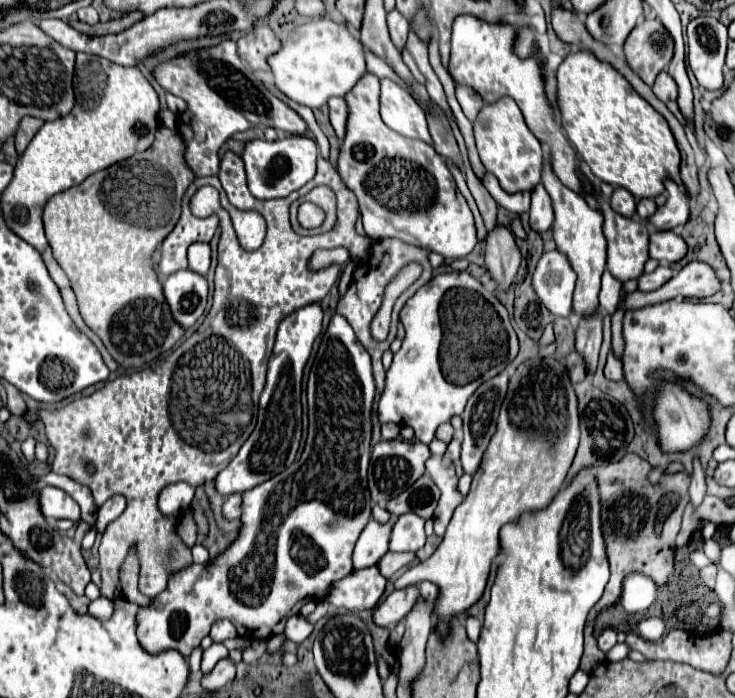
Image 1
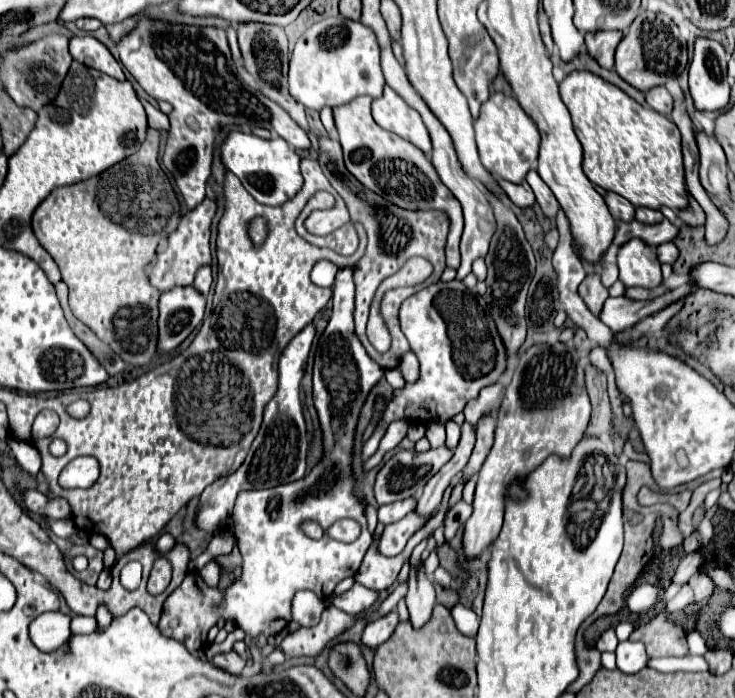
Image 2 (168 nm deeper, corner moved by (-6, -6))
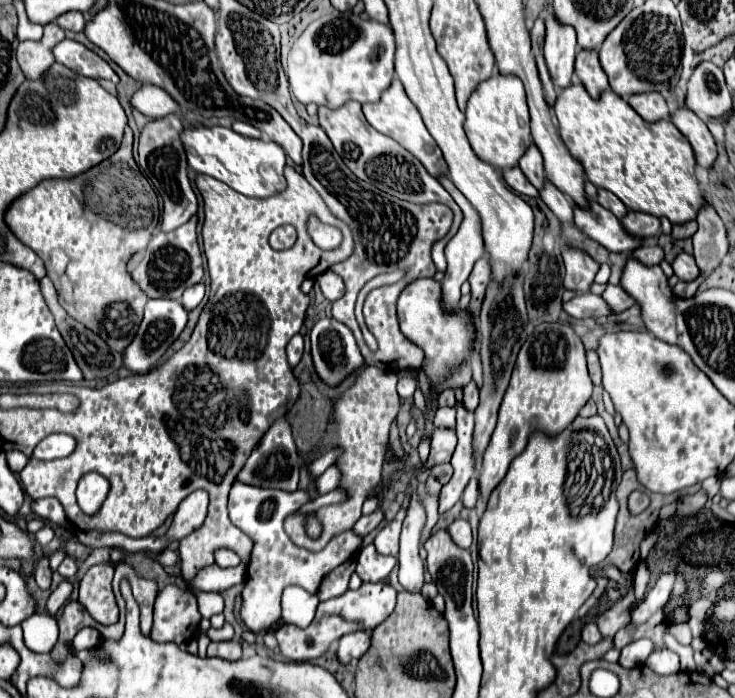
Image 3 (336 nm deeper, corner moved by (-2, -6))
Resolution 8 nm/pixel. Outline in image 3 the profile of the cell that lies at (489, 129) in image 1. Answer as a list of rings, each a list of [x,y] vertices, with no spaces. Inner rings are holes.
[[[493,73],[489,79],[481,81],[467,103],[467,137],[473,151],[497,169],[515,167],[521,155],[527,151],[531,139],[529,131],[529,109],[525,101],[525,89],[517,75]]]

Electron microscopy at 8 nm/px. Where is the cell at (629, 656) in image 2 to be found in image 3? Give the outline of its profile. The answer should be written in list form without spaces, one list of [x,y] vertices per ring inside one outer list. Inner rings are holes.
[[[649,639],[633,641],[633,643],[629,643],[627,647],[621,649],[619,665],[621,667],[637,667],[637,665],[643,665],[653,651],[655,651],[655,647],[653,647],[653,643]]]

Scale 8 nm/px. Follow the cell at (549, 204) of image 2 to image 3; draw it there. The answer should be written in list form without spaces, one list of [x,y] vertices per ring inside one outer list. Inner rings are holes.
[[[535,143],[525,151],[525,155],[523,155],[521,161],[519,161],[519,167],[525,171],[525,175],[529,177],[529,181],[531,181],[537,189],[543,189],[543,183],[545,183],[545,167],[543,167],[541,151],[537,149]]]

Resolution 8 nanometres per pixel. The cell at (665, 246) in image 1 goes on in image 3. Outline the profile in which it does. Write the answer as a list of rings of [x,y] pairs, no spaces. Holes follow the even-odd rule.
[[[649,245],[649,247],[637,247],[631,251],[631,257],[637,259],[639,263],[645,263],[647,267],[651,265],[659,265],[663,261],[663,249],[657,245]]]

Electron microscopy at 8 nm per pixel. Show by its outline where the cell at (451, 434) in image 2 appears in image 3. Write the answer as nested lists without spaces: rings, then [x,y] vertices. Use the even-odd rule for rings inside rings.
[[[439,407],[435,411],[435,427],[453,427],[455,425],[455,409]]]

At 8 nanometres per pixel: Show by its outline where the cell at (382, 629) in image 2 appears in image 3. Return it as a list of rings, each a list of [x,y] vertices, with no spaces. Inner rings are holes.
[[[359,631],[359,633],[347,633],[339,639],[339,647],[337,647],[337,659],[339,663],[347,665],[357,661],[367,649],[369,649],[369,633],[371,631]]]

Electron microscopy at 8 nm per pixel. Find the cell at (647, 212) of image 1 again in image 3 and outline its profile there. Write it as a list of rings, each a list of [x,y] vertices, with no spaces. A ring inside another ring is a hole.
[[[629,211],[623,219],[621,219],[621,225],[623,229],[637,237],[637,239],[645,239],[645,237],[653,237],[657,231],[659,231],[659,219],[653,217],[653,215],[647,215],[647,213],[635,213],[635,211]]]

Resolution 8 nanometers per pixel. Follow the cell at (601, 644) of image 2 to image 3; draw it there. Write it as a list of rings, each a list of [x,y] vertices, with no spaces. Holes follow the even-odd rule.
[[[585,623],[583,629],[581,629],[581,639],[589,645],[595,645],[601,639],[601,633],[599,633],[597,625],[595,623]]]

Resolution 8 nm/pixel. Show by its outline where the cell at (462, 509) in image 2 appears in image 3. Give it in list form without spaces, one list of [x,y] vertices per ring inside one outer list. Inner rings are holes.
[[[455,521],[455,531],[451,533],[451,537],[459,547],[463,547],[463,549],[471,547],[471,529],[469,529],[469,525],[465,521]]]

